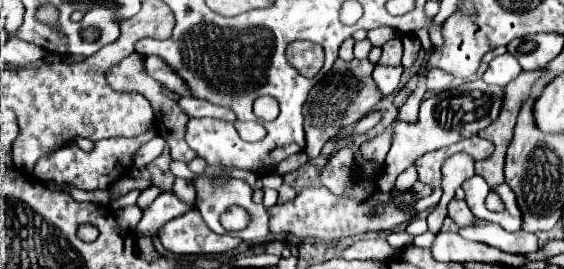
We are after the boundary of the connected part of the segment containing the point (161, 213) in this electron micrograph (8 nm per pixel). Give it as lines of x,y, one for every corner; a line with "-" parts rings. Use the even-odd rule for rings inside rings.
162,192
148,208
144,208
144,216
138,222
136,234
146,236
146,238
156,238
160,228
166,222
170,222
172,218
188,212
190,206
194,206
194,204
188,204
188,202
180,200
174,192

